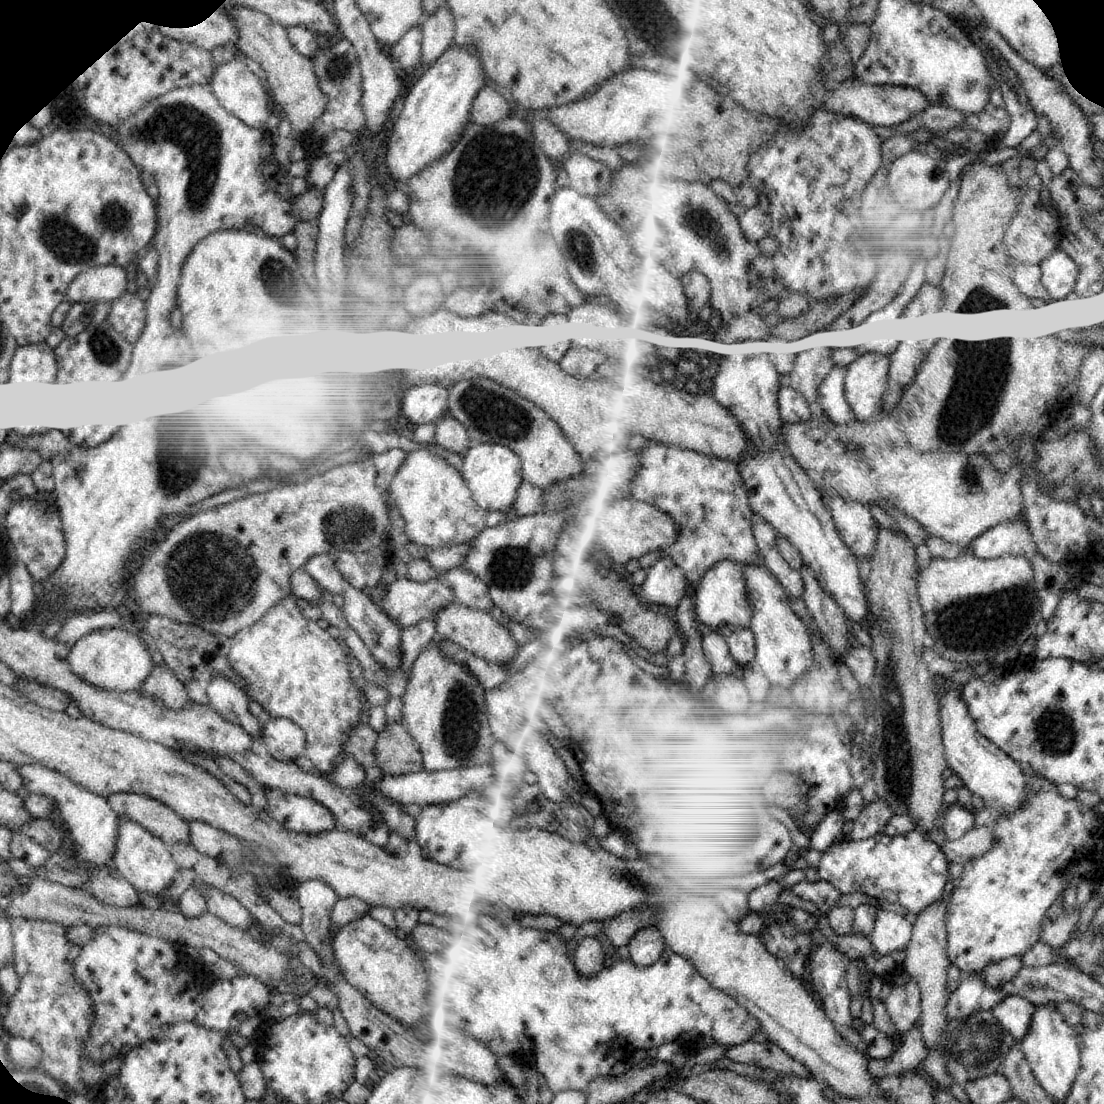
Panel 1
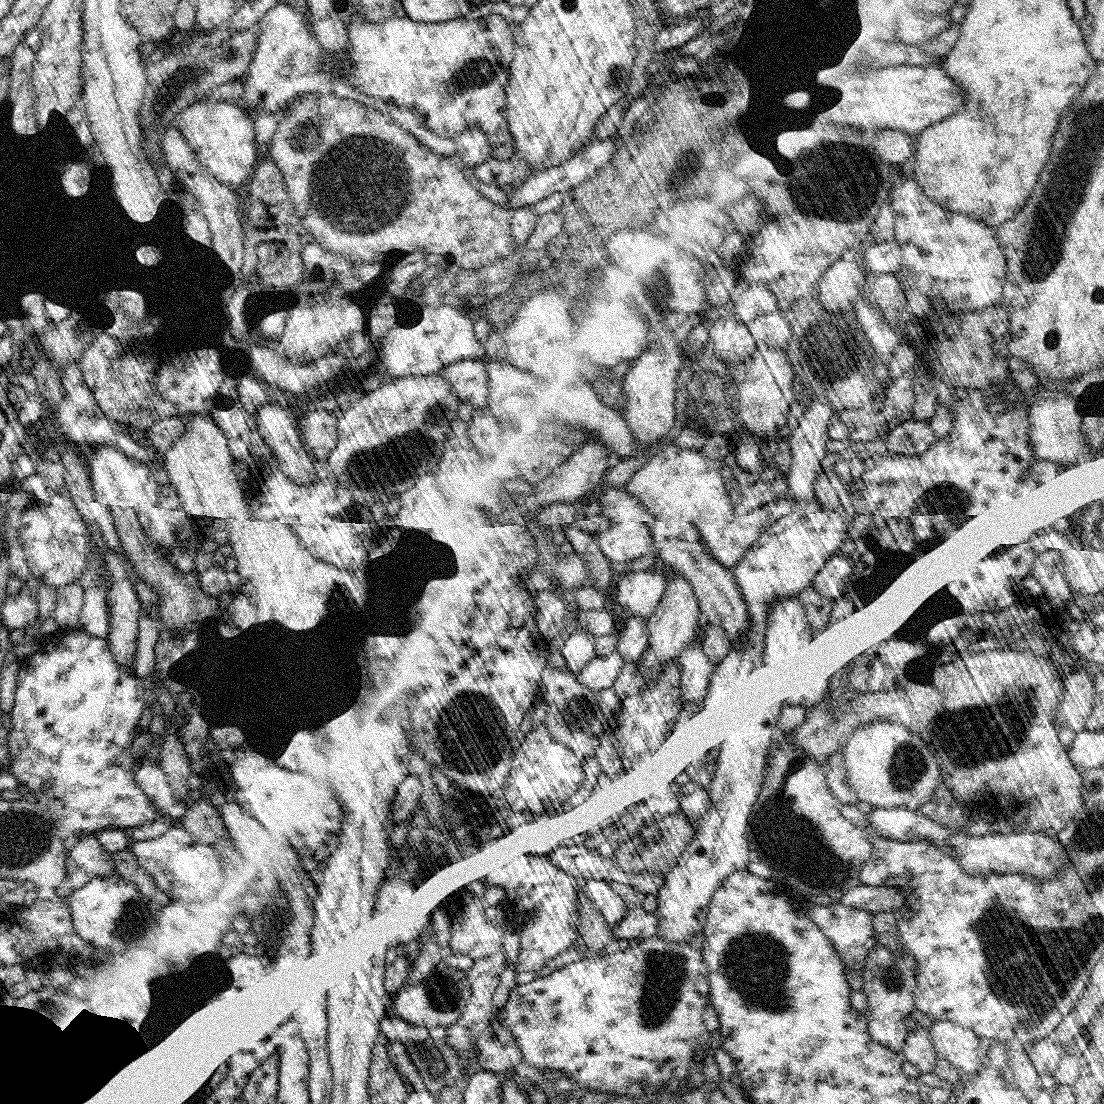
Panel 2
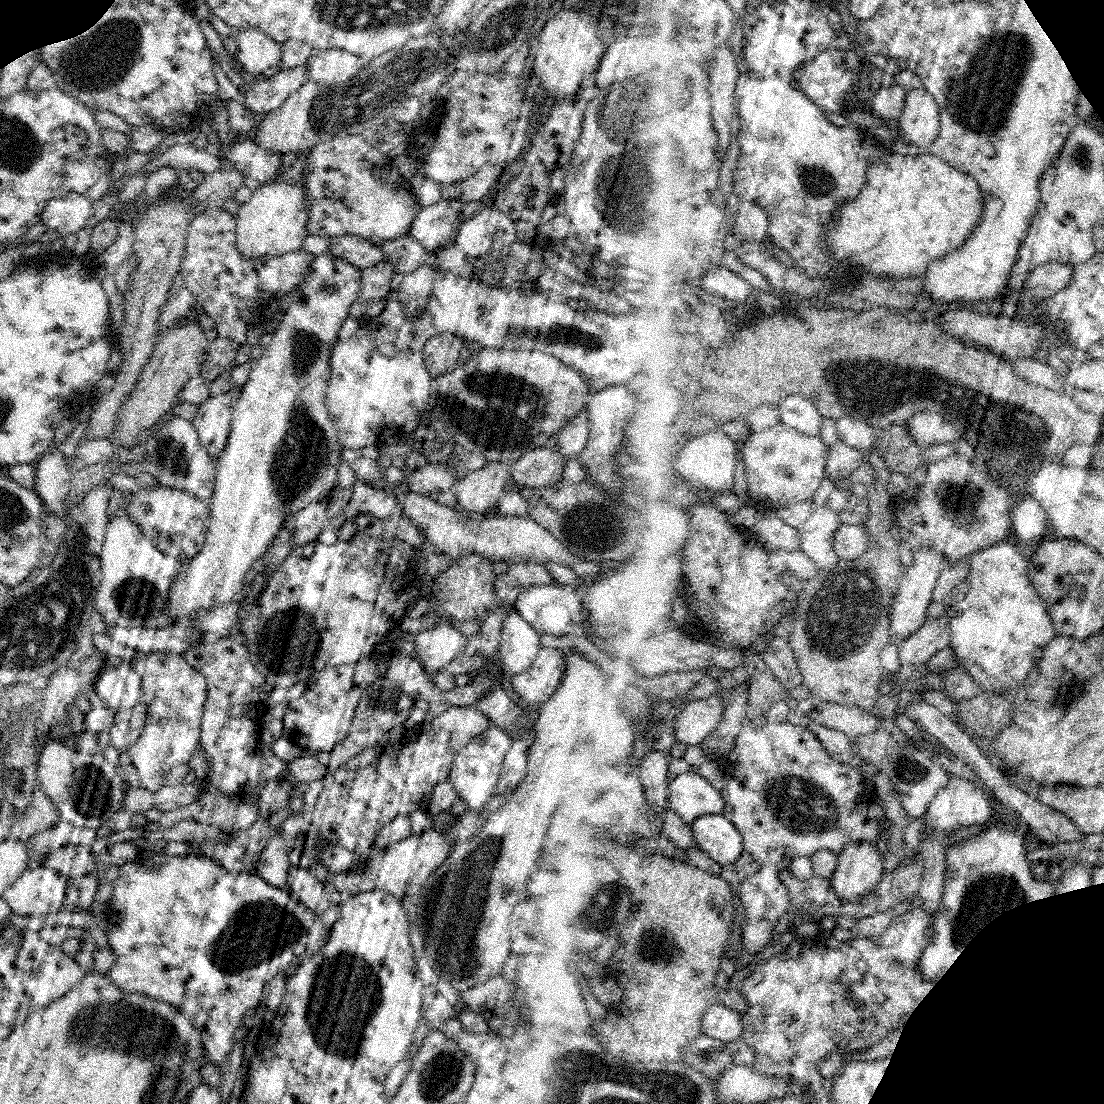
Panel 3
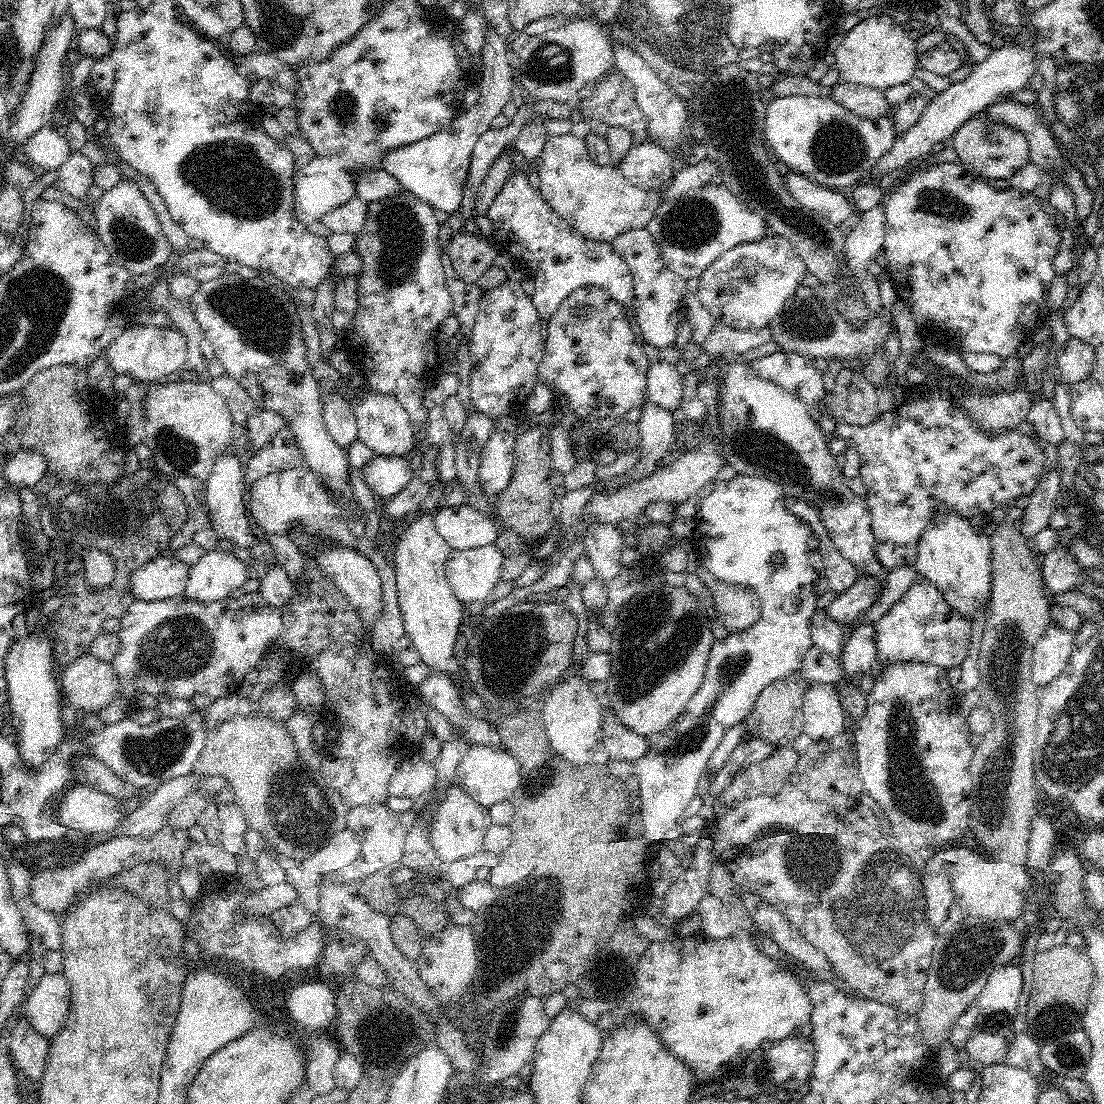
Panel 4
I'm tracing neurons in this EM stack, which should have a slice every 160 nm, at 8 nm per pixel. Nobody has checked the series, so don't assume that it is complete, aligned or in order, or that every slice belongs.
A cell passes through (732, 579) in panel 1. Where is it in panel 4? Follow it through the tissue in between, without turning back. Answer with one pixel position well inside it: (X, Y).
(462, 527)

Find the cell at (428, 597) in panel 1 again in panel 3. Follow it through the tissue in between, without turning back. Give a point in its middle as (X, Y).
(570, 440)

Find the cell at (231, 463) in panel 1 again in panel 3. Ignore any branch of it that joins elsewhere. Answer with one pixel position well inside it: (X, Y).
(751, 222)

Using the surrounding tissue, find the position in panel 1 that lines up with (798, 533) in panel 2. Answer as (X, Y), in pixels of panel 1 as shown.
(747, 425)

